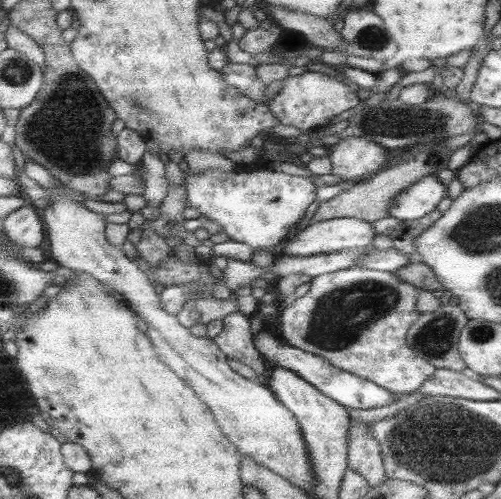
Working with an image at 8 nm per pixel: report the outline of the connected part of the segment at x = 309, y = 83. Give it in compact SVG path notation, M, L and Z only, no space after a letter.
M306 71L295 76L286 76L281 80L281 89L268 104L269 111L281 125L296 127L301 133L320 130L335 115L351 109L361 103L352 86L337 77L327 76L321 72Z

